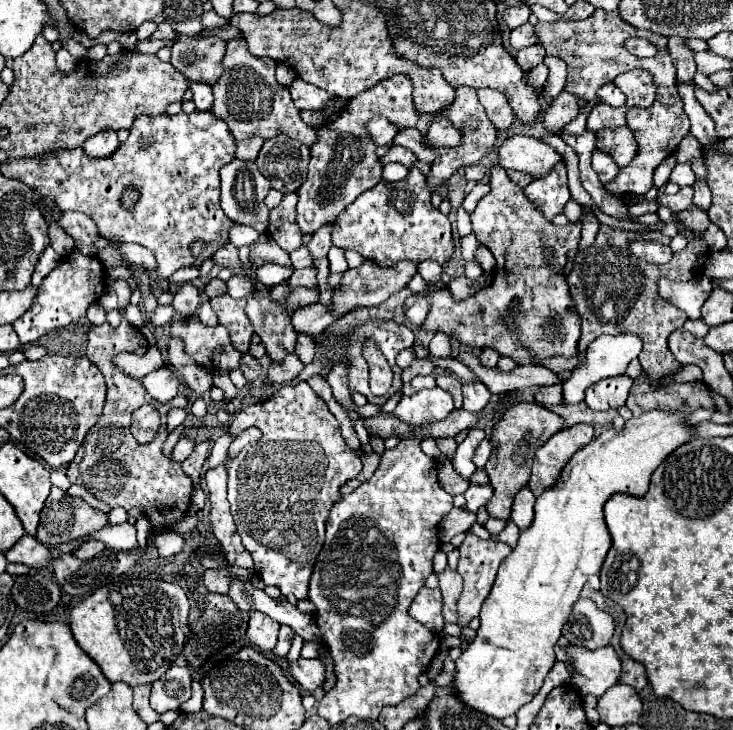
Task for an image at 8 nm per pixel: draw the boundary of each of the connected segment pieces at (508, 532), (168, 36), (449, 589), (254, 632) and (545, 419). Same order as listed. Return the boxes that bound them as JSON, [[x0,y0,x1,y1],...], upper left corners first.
[[498,520,520,546],[154,22,178,42],[438,568,462,622],[246,612,280,652],[486,402,564,520]]

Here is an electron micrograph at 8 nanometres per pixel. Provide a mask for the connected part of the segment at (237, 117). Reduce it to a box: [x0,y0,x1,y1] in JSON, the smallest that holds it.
[214,40,318,148]

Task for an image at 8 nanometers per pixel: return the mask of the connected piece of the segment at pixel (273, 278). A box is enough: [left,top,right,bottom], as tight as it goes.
[258,264,294,286]

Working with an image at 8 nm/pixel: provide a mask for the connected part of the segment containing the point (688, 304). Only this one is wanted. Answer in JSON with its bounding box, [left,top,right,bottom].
[658,276,712,320]

